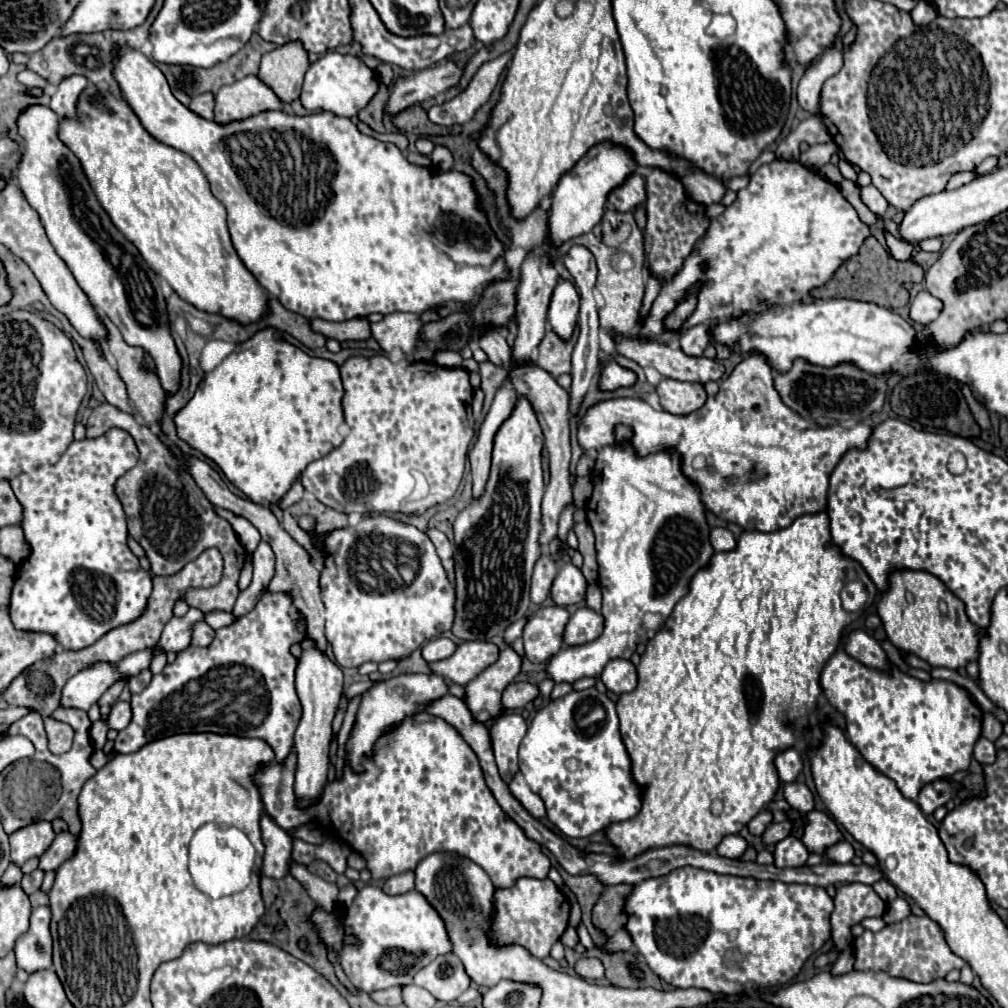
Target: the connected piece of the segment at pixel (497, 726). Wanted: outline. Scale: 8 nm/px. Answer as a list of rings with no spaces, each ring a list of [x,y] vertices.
[[[505,712],[495,720],[491,726],[491,738],[493,738],[493,754],[499,768],[501,778],[509,784],[515,776],[517,768],[517,748],[527,734],[527,724],[521,714],[517,712]]]

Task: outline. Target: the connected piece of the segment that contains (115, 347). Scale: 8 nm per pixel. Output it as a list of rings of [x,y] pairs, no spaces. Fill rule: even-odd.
[[[99,314],[99,318],[101,318],[101,322],[103,322],[105,330],[107,330],[107,336],[105,336],[103,346],[105,346],[105,348],[107,348],[107,352],[117,360],[119,374],[121,374],[121,378],[125,380],[127,390],[129,390],[129,398],[135,402],[137,410],[139,410],[139,412],[141,412],[141,416],[145,418],[145,424],[149,424],[149,426],[157,424],[157,420],[161,418],[161,412],[163,412],[165,392],[163,392],[163,388],[161,388],[161,384],[159,384],[159,378],[157,378],[155,374],[151,374],[151,372],[147,372],[147,370],[143,370],[143,368],[141,368],[143,348],[127,344],[127,342],[123,340],[123,336],[121,336],[119,328],[115,328],[115,324],[113,324],[111,320],[107,320],[107,316],[105,316],[105,314]]]

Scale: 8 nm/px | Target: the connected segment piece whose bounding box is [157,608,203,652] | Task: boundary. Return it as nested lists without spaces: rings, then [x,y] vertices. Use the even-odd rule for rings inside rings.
[[[189,608],[185,618],[171,618],[165,624],[165,630],[163,630],[157,646],[161,646],[165,652],[185,650],[191,642],[191,624],[195,620],[203,620],[203,612],[197,608]]]

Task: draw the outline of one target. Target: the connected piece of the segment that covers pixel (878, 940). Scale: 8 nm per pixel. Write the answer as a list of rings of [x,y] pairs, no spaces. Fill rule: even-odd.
[[[909,916],[903,922],[889,924],[879,932],[865,930],[863,936],[855,938],[855,970],[883,970],[891,976],[915,980],[915,982],[931,982],[935,978],[945,978],[945,974],[953,968],[963,968],[967,962],[953,954],[949,948],[941,926],[929,916]]]

